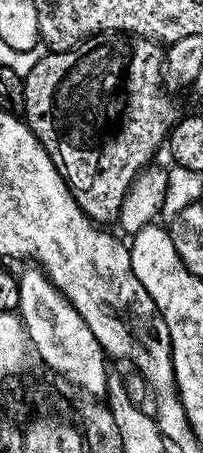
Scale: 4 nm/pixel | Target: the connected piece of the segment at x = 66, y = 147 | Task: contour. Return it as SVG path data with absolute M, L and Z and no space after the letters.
M106 32L81 41L75 48L50 51L24 78L24 122L50 156L86 216L98 226L113 224L133 181L150 163L148 160L160 148L162 151L169 129L175 123L173 104L168 96L170 93L163 87L162 45L145 36Z

